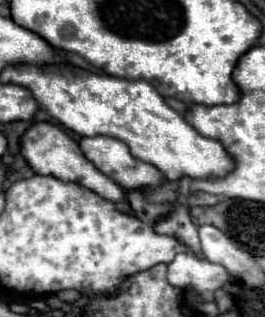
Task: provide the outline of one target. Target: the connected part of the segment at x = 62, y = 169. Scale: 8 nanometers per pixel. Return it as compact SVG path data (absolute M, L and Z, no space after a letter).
M36 122L36 124L32 124L26 130L26 134L22 136L22 140L20 140L20 152L22 152L24 160L28 162L28 166L36 174L54 176L54 178L58 178L62 182L76 182L80 186L86 186L92 192L96 192L98 196L102 196L108 202L112 202L120 212L130 214L130 208L126 208L126 200L124 200L126 192L122 190L122 186L118 186L106 174L98 172L98 168L94 168L94 164L84 156L82 148L66 132L62 132L60 126L50 124L50 122Z

